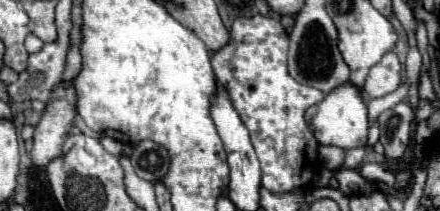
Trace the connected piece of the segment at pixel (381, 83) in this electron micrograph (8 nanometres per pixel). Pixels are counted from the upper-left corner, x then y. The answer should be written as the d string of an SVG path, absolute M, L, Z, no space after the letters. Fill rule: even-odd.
M389 51L369 71L363 89L369 97L383 97L383 95L387 95L399 87L401 77L403 77L401 73L403 73L403 65L401 65L399 57L393 51Z

